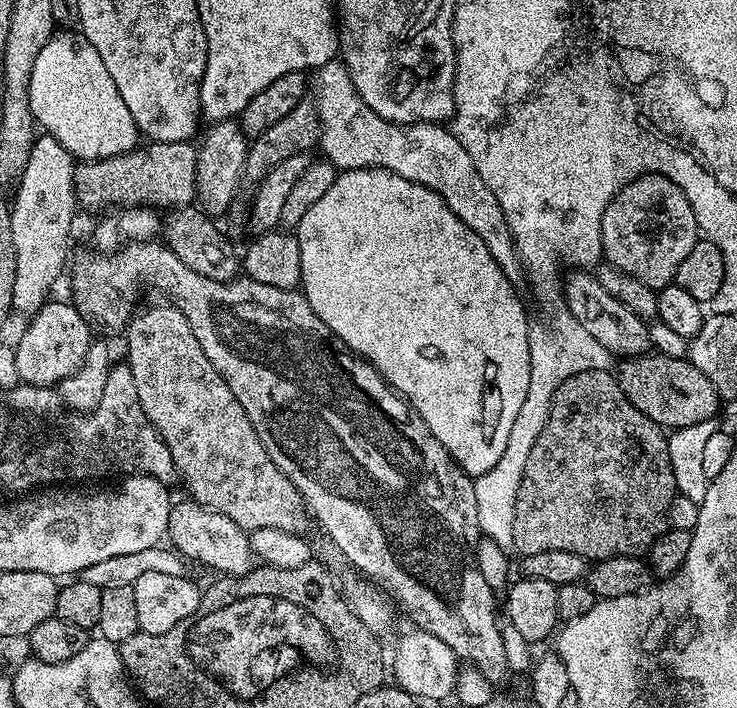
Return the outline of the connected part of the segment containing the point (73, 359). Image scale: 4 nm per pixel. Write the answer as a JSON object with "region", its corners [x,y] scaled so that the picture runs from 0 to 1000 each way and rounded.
{"region":[[[72,422],[57,431],[37,453],[27,482],[19,486],[23,508],[23,528],[34,542],[53,548],[76,545],[81,537],[95,532],[106,523],[117,506],[122,484],[122,459],[103,431]]]}

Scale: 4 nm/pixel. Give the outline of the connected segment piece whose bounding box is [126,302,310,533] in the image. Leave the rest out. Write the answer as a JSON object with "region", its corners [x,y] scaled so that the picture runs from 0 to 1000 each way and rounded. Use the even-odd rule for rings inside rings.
{"region":[[[218,427],[197,441],[186,439],[174,453],[172,475],[171,513],[176,528],[182,528],[187,568],[193,568],[198,590],[231,636],[243,677],[250,677],[255,688],[254,699],[296,726],[307,726],[312,737],[335,753],[357,746],[411,753],[418,734],[421,740],[421,725],[411,701],[399,681],[393,681],[393,675],[372,658],[366,641],[361,641],[339,590],[334,588],[334,579],[328,579],[323,562],[318,562],[312,545],[307,545],[299,532],[299,524],[289,517],[285,506],[280,506],[277,490],[269,477],[263,477],[263,466],[258,466],[258,455],[252,455],[250,445],[236,431]]]}

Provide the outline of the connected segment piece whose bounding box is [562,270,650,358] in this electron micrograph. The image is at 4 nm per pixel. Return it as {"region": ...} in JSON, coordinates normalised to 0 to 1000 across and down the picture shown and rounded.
{"region":[[[776,381],[769,386],[768,394],[763,401],[765,414],[765,429],[773,438],[817,489],[829,497],[832,504],[851,506],[853,503],[872,503],[881,496],[882,484],[879,480],[881,459],[860,438],[849,438],[839,421],[828,421],[828,414],[811,398],[807,387],[798,381]]]}

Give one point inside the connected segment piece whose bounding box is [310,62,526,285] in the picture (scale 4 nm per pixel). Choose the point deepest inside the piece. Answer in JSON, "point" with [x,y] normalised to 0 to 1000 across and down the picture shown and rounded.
{"point":[476,191]}

